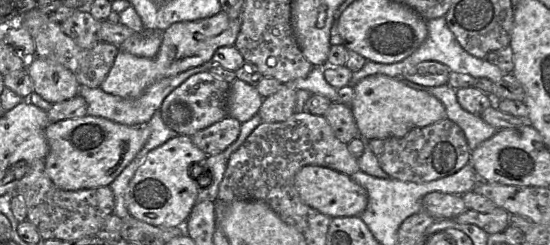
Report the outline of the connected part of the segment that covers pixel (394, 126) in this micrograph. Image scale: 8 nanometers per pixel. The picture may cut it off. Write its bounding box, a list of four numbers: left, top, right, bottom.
[349,74,447,141]

